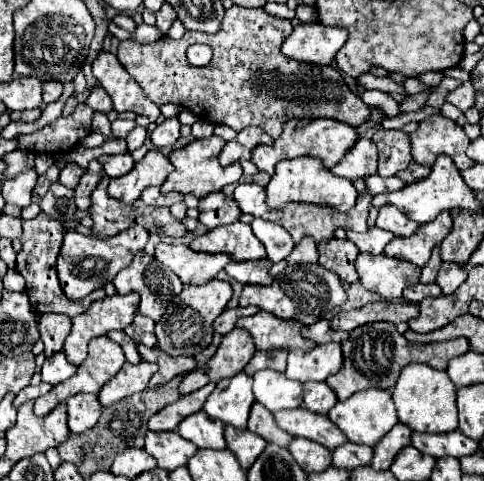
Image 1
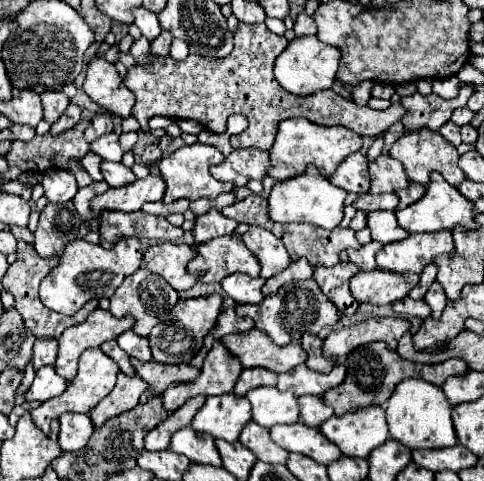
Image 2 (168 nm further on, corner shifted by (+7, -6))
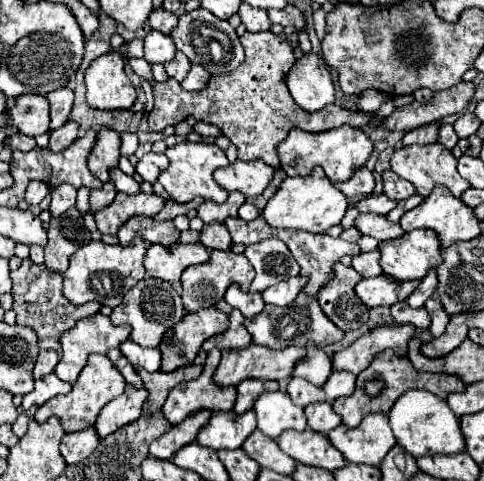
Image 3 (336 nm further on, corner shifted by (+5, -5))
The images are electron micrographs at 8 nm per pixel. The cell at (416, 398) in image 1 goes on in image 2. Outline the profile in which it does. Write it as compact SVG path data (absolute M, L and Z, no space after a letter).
M404 380L400 388L392 394L392 400L386 404L386 420L390 426L390 436L404 444L410 450L418 448L450 448L458 444L454 426L452 426L452 406L448 404L442 388L432 388L424 380Z

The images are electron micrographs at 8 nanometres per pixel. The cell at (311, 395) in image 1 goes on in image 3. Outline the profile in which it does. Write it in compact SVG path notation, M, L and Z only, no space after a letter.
M310 403L306 407L306 417L308 417L308 427L318 433L328 433L330 429L342 423L340 415L332 411L330 403Z

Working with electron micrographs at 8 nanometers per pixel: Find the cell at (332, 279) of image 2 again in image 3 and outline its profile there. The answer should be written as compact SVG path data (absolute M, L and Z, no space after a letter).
M334 263L334 279L318 293L322 311L342 331L360 329L368 321L368 307L354 293L354 285L360 279L362 275L352 267Z

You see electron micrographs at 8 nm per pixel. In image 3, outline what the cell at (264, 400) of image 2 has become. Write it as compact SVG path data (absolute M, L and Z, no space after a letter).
M284 391L262 393L254 403L254 411L258 417L258 429L272 439L278 439L284 429L306 429L304 409L294 405Z

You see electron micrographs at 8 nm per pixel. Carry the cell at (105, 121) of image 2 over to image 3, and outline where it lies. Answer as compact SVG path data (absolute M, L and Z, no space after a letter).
M110 129L98 131L96 143L88 155L88 167L92 175L96 175L102 183L110 181L108 171L110 167L118 165L118 157L120 157L120 135Z

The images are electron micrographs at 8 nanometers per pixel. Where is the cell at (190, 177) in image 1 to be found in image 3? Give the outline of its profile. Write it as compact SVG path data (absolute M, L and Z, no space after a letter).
M178 143L174 147L166 149L166 157L170 159L170 165L166 171L162 171L162 175L158 177L158 181L164 185L166 193L170 195L170 199L174 199L176 203L186 203L192 201L194 197L204 197L206 201L214 201L214 203L224 203L228 193L224 187L218 187L218 183L214 183L214 169L228 165L228 159L224 155L224 151L220 147L206 145L206 143Z

